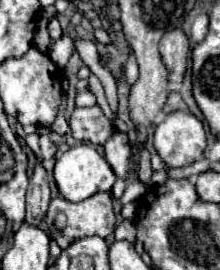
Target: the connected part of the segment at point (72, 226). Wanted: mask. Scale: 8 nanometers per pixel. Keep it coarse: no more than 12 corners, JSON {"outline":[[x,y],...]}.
{"outline":[[110,192],[50,200],[48,236],[66,250],[114,232]]}

